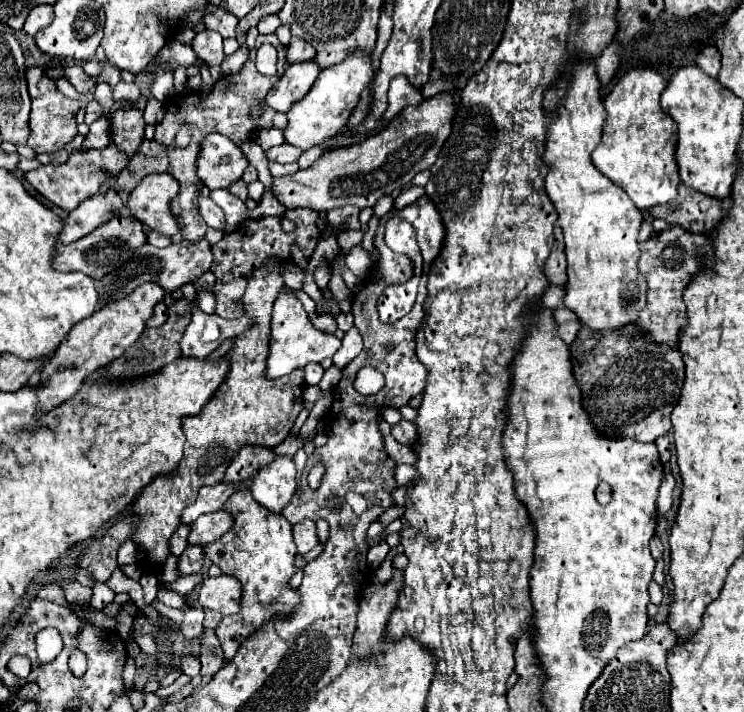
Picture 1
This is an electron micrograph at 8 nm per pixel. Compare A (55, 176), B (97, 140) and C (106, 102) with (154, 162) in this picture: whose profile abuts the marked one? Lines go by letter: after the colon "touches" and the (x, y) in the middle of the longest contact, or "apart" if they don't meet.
A: touches (124, 167)
B: apart
C: apart

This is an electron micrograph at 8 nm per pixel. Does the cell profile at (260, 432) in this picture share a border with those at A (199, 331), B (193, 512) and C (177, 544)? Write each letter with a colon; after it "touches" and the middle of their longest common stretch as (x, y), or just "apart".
A: touches (248, 325)
B: touches (196, 497)
C: touches (174, 531)

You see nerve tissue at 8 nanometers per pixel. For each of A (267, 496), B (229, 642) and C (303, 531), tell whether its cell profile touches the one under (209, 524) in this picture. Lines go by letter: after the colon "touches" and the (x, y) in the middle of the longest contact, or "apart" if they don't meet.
A: apart
B: touches (226, 531)
C: apart

